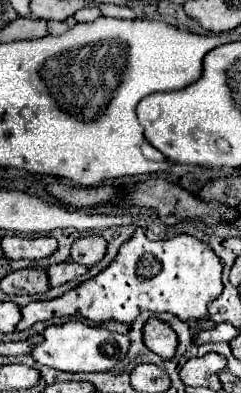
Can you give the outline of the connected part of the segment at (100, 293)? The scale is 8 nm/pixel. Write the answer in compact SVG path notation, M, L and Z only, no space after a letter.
M136 229L116 259L96 277L84 281L76 289L50 301L32 301L22 307L22 321L16 329L30 329L38 321L54 317L82 317L94 323L102 321L134 321L142 311L172 313L182 321L208 317L208 303L222 293L222 263L190 235L178 235L168 241L150 241L142 229Z

